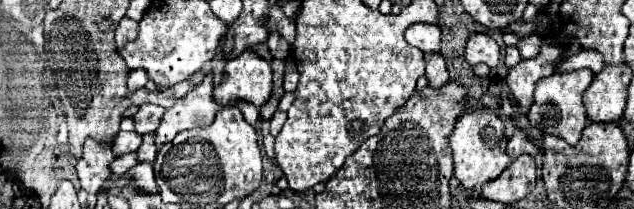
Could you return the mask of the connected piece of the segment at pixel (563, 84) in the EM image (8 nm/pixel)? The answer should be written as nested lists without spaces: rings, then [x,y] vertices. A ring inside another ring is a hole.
[[[582,69],[582,71],[572,71],[572,73],[554,73],[550,77],[544,77],[538,81],[536,91],[534,91],[534,105],[528,111],[528,121],[532,127],[540,129],[542,133],[550,133],[556,137],[562,137],[570,145],[576,145],[580,141],[582,129],[586,127],[586,111],[582,107],[582,93],[586,87],[592,83],[592,73]]]

